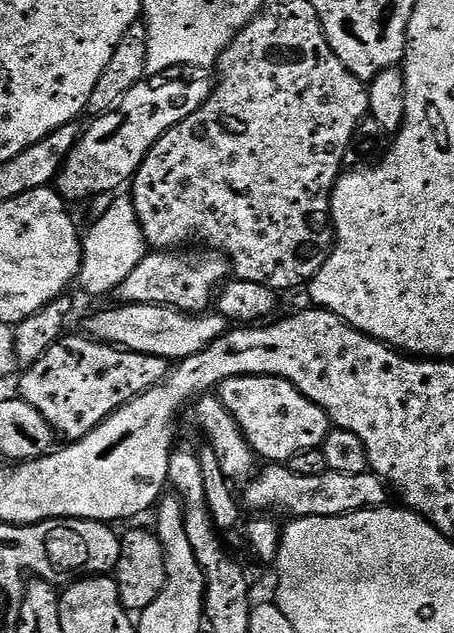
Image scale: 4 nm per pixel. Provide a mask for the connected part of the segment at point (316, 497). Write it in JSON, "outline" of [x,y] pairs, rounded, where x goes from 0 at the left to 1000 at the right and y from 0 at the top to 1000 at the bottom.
{"outline":[[[590,733],[540,768],[546,769],[537,774],[537,787],[533,780],[533,793],[544,804],[548,799],[564,806],[555,809],[628,806],[643,818],[742,818],[791,806],[835,806],[859,793],[855,763],[817,746],[762,752],[762,746],[725,741],[709,752],[648,752],[648,746],[639,746],[632,735]]]}

